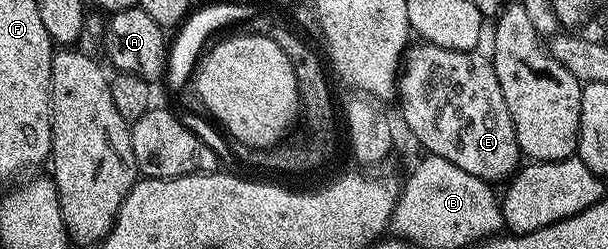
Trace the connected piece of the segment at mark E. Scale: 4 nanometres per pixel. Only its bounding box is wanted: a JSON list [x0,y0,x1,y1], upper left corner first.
[397,41,521,184]

